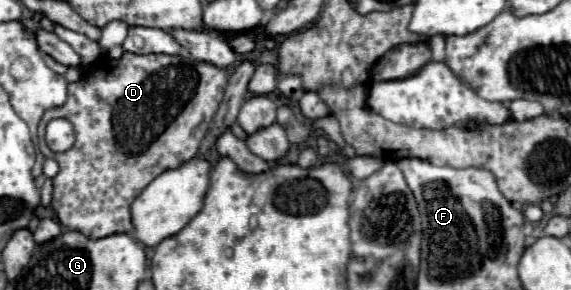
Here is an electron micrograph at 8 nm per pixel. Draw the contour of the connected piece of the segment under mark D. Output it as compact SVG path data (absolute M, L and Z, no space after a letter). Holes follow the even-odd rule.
M123 52L123 56L117 58L117 60L113 60L113 58L109 58L109 62L99 62L99 60L97 60L91 68L87 68L77 82L71 82L71 84L69 84L69 98L67 98L67 102L65 102L63 106L59 106L59 108L47 110L47 112L43 114L43 118L41 118L41 122L39 122L39 148L41 148L41 152L43 152L47 158L55 158L55 160L59 162L59 166L61 166L59 174L53 178L53 210L55 210L59 222L61 222L65 228L77 230L77 232L81 232L81 234L85 234L85 236L89 236L89 238L105 238L105 236L117 234L117 232L125 232L125 234L133 232L131 212L129 212L131 202L141 194L141 190L143 190L155 176L159 176L161 172L165 172L165 170L169 170L169 168L177 168L177 166L181 166L183 162L195 158L195 154L199 152L201 140L205 138L205 134L207 134L207 130L209 130L209 126L211 126L211 122L213 122L213 116L215 116L215 112L217 112L217 108L219 108L219 104L221 104L221 100L223 100L223 92L225 92L225 88L227 88L227 80L229 80L229 72L227 72L225 68L213 66L213 64L209 64L209 62L197 62L197 60L193 60L187 52L181 52L181 54L177 54L177 56L169 56L169 54L131 54L131 52ZM53 118L67 118L67 120L71 120L71 124L75 126L75 144L73 144L67 152L61 152L61 154L51 152L49 146L45 144L45 126L47 126L47 122L53 120Z

